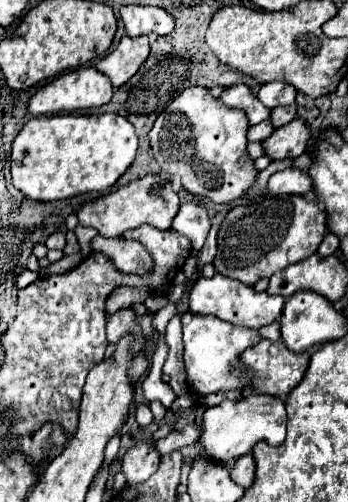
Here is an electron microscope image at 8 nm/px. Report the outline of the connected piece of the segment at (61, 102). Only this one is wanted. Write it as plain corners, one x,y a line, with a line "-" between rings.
78,68
72,72
66,72
54,80
50,80
46,86
42,86
28,102
28,110
34,116
44,114
58,114
58,112
74,112
74,110
88,110
88,108
100,108
112,98
112,84
110,80
98,72
96,68

